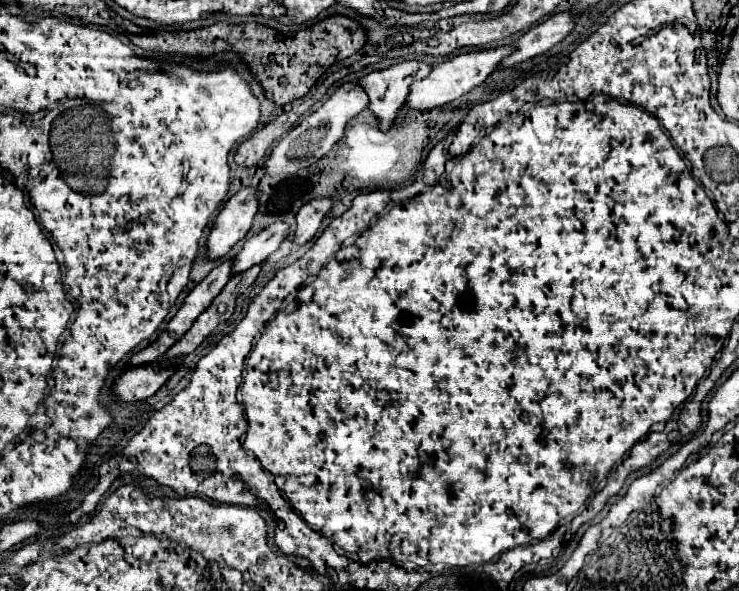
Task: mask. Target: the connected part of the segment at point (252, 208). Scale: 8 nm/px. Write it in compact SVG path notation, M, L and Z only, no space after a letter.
M246 186L224 204L224 210L218 214L206 244L206 256L210 260L228 254L232 246L248 234L256 216L256 194L258 190L254 186Z

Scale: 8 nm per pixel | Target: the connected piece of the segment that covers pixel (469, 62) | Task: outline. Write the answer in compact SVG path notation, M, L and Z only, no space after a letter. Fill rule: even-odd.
M508 44L508 46L498 46L498 48L488 48L488 50L474 50L474 52L466 52L466 54L458 54L458 56L450 56L446 62L436 64L430 72L428 78L414 82L410 86L410 94L406 98L406 106L410 108L434 108L434 106L442 106L446 102L452 102L456 98L460 98L462 94L470 92L472 88L480 86L488 74L504 60L508 58L512 52L516 50L516 44Z

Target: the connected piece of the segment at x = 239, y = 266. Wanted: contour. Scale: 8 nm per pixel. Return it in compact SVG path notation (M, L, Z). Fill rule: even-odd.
M276 222L276 226L268 226L268 230L262 230L260 234L248 238L236 256L236 262L232 266L234 272L244 272L254 264L264 262L274 250L278 250L288 232L290 226L286 222Z

